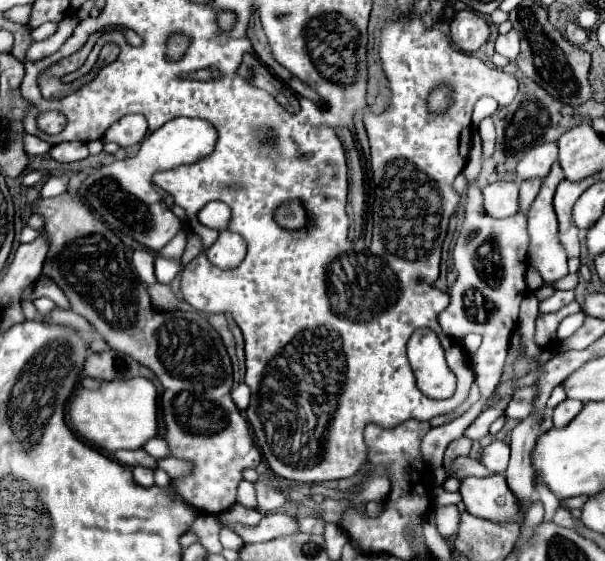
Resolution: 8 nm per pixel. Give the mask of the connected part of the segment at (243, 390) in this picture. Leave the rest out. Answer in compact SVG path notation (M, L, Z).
M241 383L239 387L235 387L231 391L231 399L233 399L233 403L237 405L239 411L245 411L247 405L249 405L249 387L245 383Z

